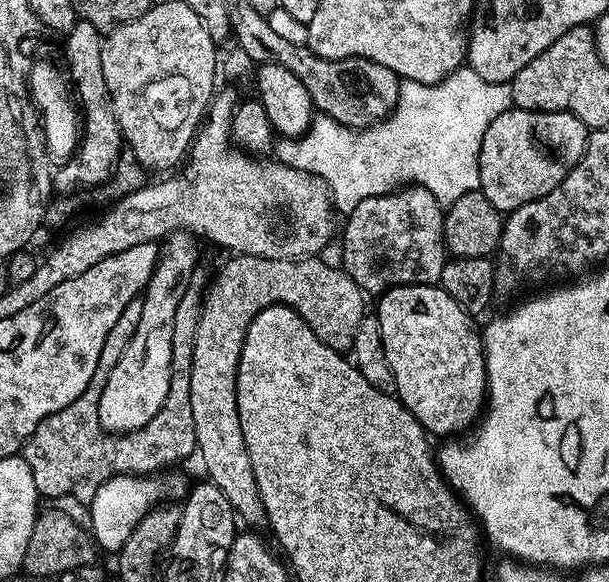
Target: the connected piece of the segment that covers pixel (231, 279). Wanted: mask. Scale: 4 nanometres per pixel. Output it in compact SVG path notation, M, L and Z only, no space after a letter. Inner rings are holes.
M239 254L231 257L232 261L221 270L216 276L216 281L207 285L206 291L203 293L204 305L198 313L198 330L192 337L192 369L190 370L190 406L194 410L194 434L196 435L196 452L200 460L204 463L204 468L208 471L207 479L214 485L218 486L218 490L222 490L222 494L226 494L226 498L230 502L232 511L236 513L241 521L244 520L245 525L256 526L252 524L265 523L264 507L262 506L262 498L258 494L258 482L254 478L254 466L250 466L250 450L246 450L246 438L242 438L242 422L238 418L238 398L236 397L236 379L238 378L238 362L242 354L242 346L246 342L246 330L250 326L250 322L254 322L256 315L262 310L266 310L275 304L284 304L288 308L293 308L296 313L303 318L314 330L314 334L318 334L318 338L322 338L322 342L326 342L326 346L330 346L334 351L344 354L349 351L354 342L354 334L358 330L358 322L362 322L362 318L366 314L364 308L364 299L366 293L351 280L348 273L343 267L332 264L323 264L320 258L305 258L303 260L275 260L274 258L258 258L257 256L241 256Z

